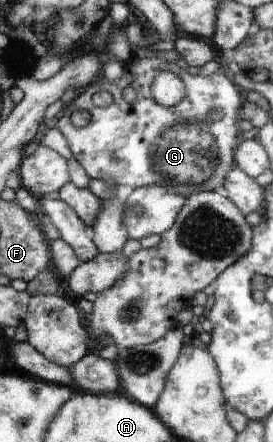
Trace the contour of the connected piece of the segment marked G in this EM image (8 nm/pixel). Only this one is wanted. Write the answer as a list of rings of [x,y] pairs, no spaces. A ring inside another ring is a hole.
[[[135,57],[131,63],[123,67],[123,75],[116,81],[109,81],[102,74],[89,87],[80,91],[78,97],[67,106],[65,113],[59,118],[56,127],[61,131],[67,141],[70,151],[73,153],[77,163],[83,167],[90,179],[101,179],[105,183],[121,189],[125,192],[139,187],[151,187],[151,185],[169,185],[169,187],[189,187],[189,185],[201,185],[201,191],[221,190],[227,171],[233,167],[233,155],[237,149],[237,117],[241,109],[241,91],[236,83],[233,83],[227,75],[215,73],[208,76],[189,74],[181,62],[175,57],[170,62],[165,62],[159,57]],[[171,71],[175,73],[183,85],[185,85],[185,97],[177,105],[163,107],[153,99],[151,83],[153,79],[163,73]],[[127,87],[133,87],[137,93],[135,103],[127,103],[123,99],[123,91]],[[97,91],[107,91],[113,96],[113,103],[106,107],[97,107],[93,104],[91,97]],[[81,109],[86,110],[91,118],[84,127],[76,127],[71,121],[71,114]],[[211,109],[217,110],[219,119],[211,119]]]

